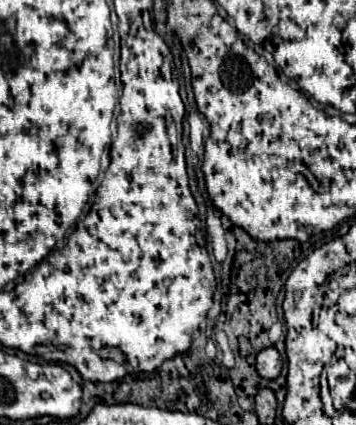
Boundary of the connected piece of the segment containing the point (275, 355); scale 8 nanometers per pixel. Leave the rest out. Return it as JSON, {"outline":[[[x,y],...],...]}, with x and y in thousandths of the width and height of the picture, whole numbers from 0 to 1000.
{"outline":[[[744,816],[722,835],[722,878],[739,892],[772,892],[795,868],[795,845],[772,816]]]}

